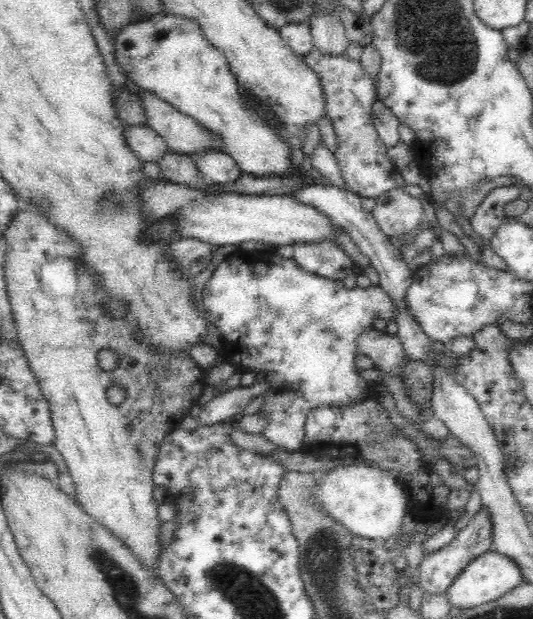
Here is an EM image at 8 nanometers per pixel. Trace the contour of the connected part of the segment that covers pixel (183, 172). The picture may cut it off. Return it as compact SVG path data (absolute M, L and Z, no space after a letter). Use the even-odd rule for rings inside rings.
M167 150L165 155L157 160L157 165L161 170L161 176L173 183L187 185L190 189L203 185L197 164L187 155Z

